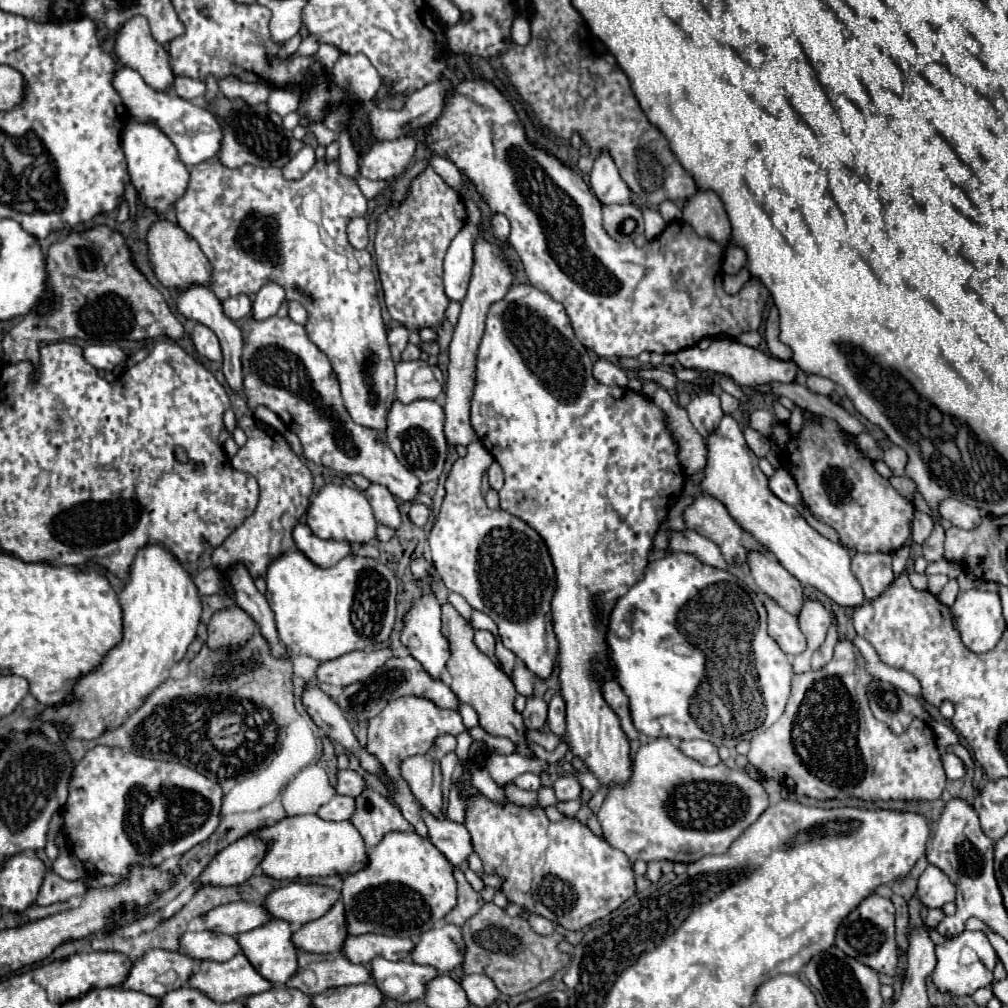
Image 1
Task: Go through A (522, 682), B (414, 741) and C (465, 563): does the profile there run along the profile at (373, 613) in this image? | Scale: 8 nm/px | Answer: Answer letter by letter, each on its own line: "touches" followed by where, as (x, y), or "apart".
A: apart
B: apart
C: apart

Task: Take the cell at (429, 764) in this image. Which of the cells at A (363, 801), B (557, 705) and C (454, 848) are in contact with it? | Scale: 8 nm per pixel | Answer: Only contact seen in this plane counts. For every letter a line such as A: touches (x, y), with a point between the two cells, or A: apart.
A: apart
B: apart
C: touches (431, 813)

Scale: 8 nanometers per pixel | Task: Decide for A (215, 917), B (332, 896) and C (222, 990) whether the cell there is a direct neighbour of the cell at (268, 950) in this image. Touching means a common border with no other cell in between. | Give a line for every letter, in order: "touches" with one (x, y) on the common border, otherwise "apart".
A: touches (255, 928)
B: touches (285, 920)
C: touches (257, 970)

